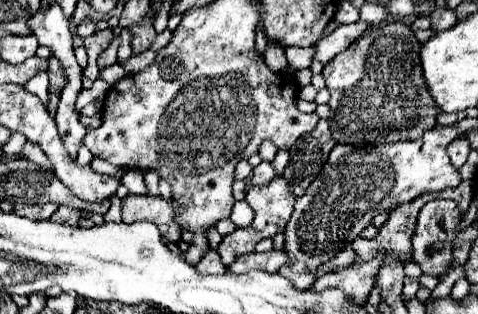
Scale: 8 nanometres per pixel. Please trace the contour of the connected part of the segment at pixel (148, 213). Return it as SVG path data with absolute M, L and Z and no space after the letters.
M127 196L123 200L123 222L153 222L163 234L165 242L179 242L181 240L181 226L175 222L175 208L177 204L173 198L161 196Z

